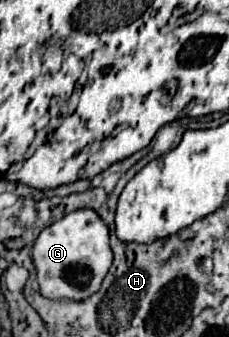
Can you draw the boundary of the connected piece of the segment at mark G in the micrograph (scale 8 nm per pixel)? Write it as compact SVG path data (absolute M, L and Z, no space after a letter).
M78 209L60 221L42 229L32 247L32 261L40 293L48 299L82 301L100 289L112 265L112 249L108 243L108 227L94 209Z

